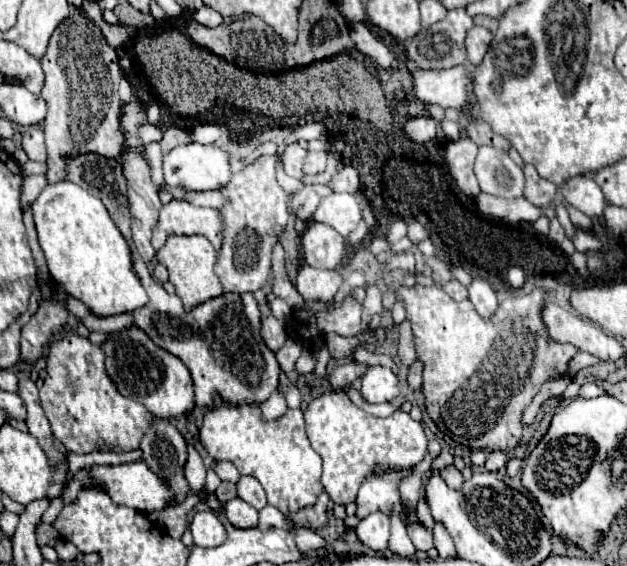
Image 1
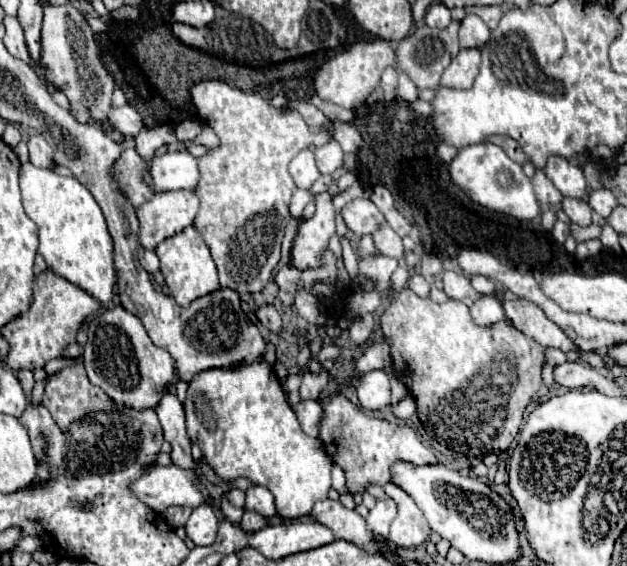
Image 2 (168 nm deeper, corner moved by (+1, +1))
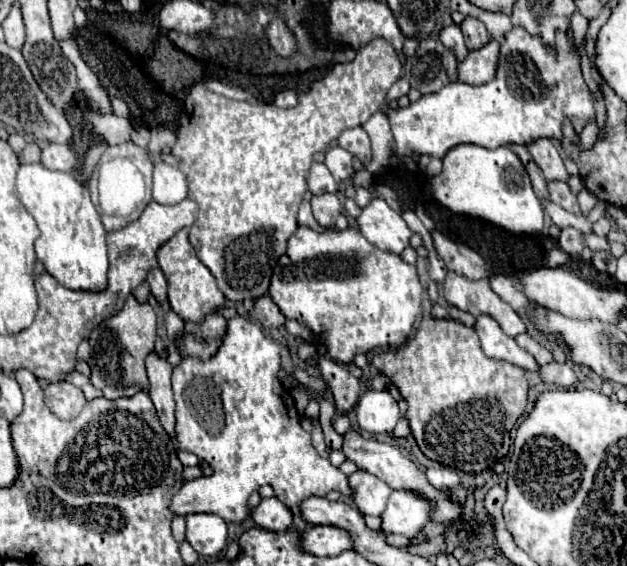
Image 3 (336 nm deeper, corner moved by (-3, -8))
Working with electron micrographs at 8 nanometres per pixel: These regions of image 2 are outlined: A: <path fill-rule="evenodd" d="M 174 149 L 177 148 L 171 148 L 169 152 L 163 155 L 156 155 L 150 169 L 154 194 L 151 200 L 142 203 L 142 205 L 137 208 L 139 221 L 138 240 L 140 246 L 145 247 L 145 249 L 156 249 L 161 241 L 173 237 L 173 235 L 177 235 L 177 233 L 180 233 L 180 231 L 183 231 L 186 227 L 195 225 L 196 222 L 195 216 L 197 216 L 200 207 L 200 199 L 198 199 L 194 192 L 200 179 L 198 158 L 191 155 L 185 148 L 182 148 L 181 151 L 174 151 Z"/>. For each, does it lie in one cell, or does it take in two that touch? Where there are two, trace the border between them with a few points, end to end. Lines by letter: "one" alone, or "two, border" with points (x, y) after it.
A: two, border (193, 190), (176, 189), (154, 192)

